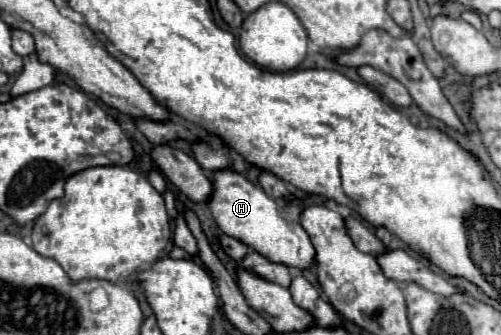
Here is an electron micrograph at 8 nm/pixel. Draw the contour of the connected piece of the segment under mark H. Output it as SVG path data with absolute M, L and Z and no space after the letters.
M231 169L213 171L211 183L213 183L213 193L207 201L207 207L223 233L243 241L247 247L255 249L267 259L273 259L275 263L285 263L289 267L299 267L299 269L313 265L315 251L309 241L309 235L299 225L299 221L293 219L287 211L283 211L275 199L265 195L261 187L257 187L245 175L235 173Z

